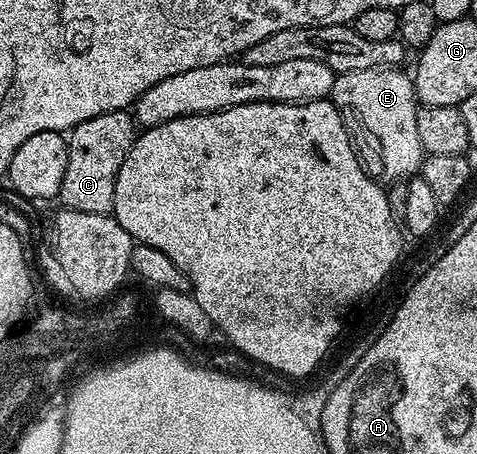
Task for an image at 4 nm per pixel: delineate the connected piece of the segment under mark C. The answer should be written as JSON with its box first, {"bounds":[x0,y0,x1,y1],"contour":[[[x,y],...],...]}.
{"bounds":[59,109,136,213],"contour":[[[117,109],[84,119],[76,128],[69,130],[68,167],[64,167],[64,183],[60,183],[59,202],[72,211],[110,213],[116,195],[116,175],[128,155],[136,136],[136,118],[133,112]]]}

